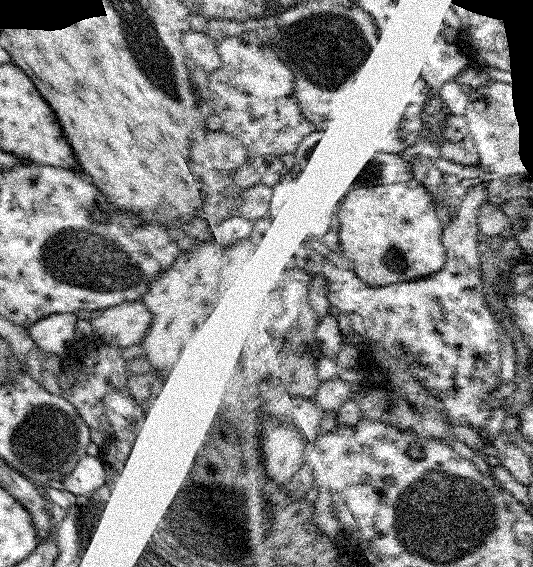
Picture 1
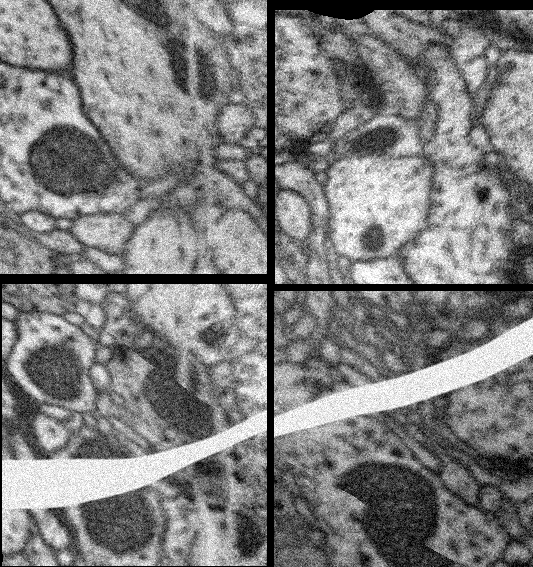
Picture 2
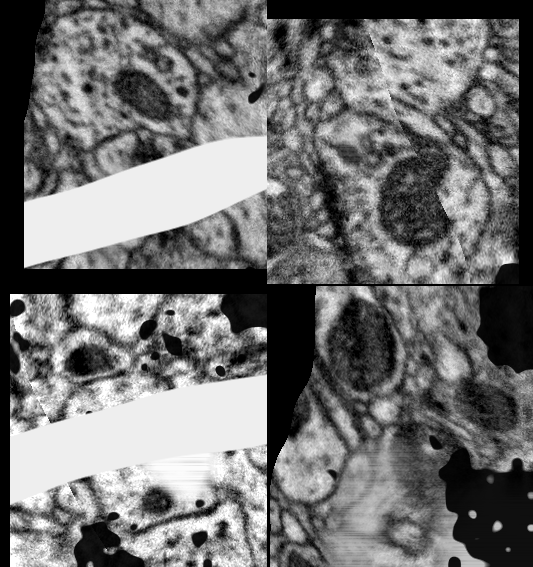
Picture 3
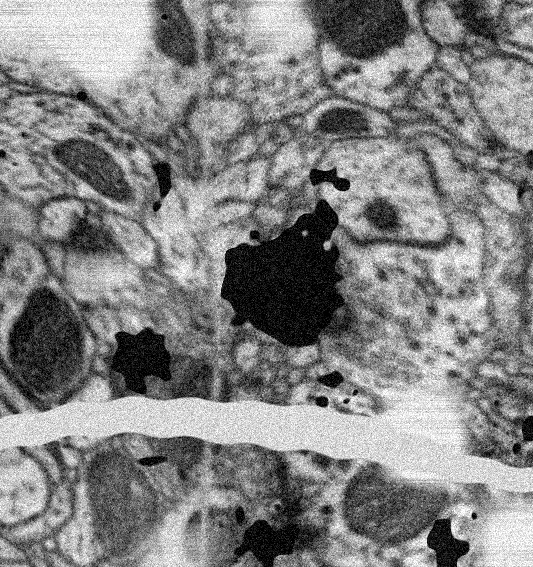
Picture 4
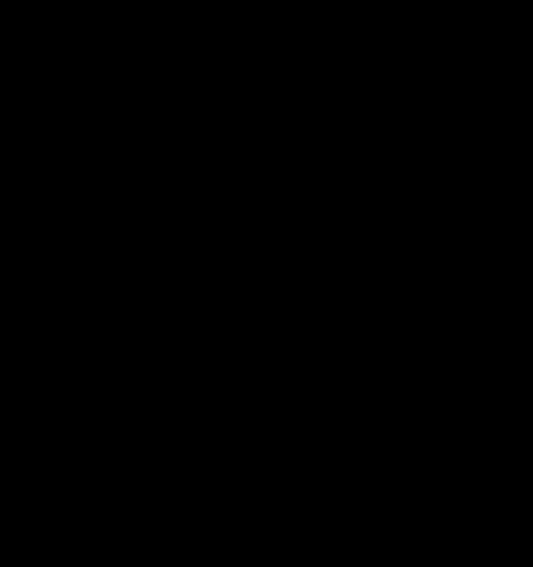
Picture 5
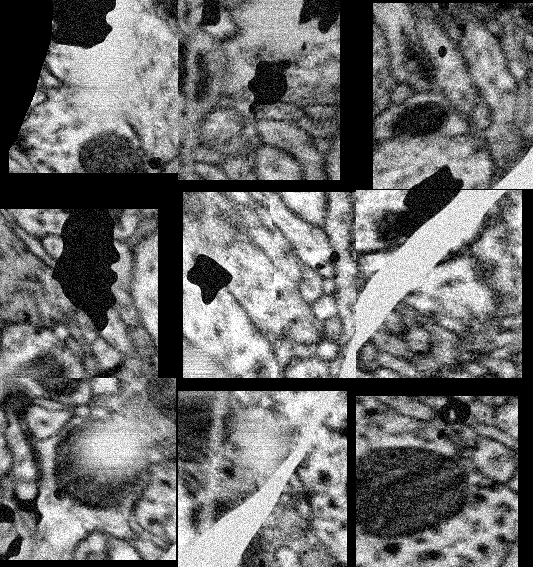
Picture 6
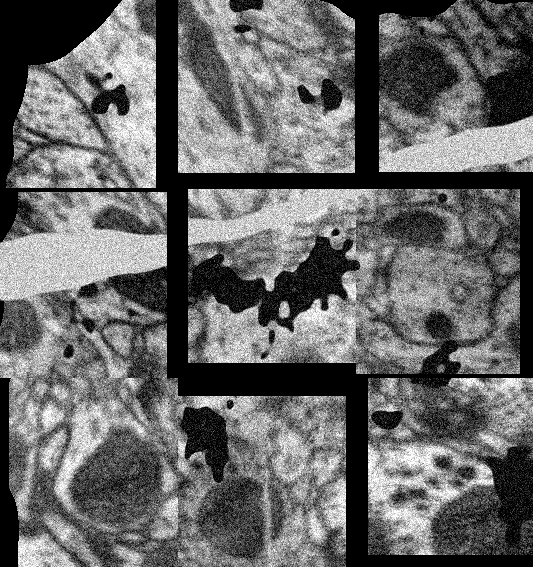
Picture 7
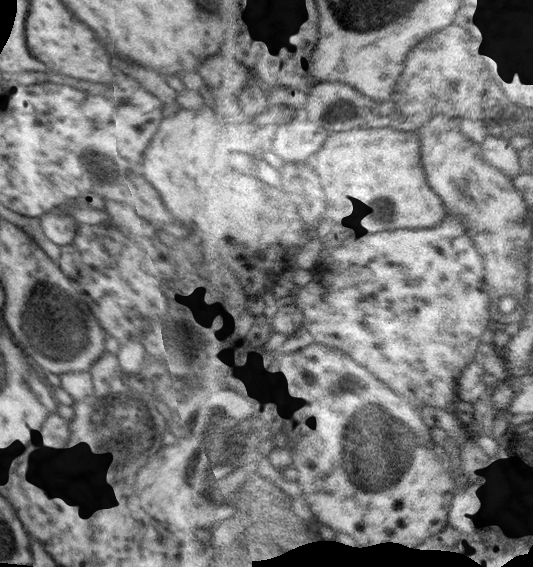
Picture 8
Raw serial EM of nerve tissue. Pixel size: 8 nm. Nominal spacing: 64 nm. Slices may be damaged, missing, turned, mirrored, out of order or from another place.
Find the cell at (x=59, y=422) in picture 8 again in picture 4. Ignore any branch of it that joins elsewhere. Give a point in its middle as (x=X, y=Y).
(x=61, y=504)

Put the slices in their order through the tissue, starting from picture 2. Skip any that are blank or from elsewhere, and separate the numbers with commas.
2, 6, 7, 1, 4, 3, 8

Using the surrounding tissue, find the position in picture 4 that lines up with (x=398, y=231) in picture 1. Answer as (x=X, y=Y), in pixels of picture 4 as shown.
(x=394, y=189)

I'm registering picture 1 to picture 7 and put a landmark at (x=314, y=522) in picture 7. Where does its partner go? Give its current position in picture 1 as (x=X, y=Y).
(x=319, y=516)

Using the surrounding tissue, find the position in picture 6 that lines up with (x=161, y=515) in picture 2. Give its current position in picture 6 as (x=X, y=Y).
(x=139, y=476)

